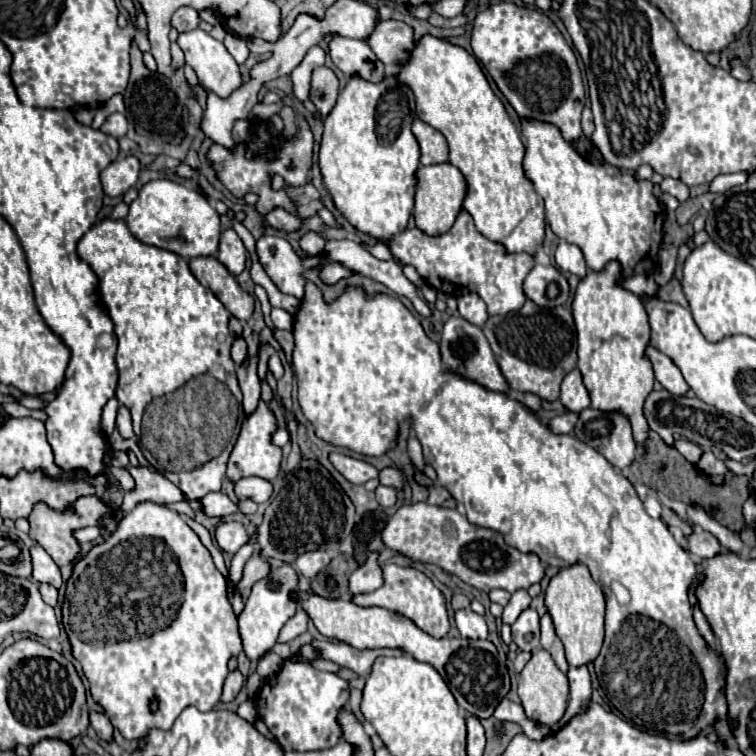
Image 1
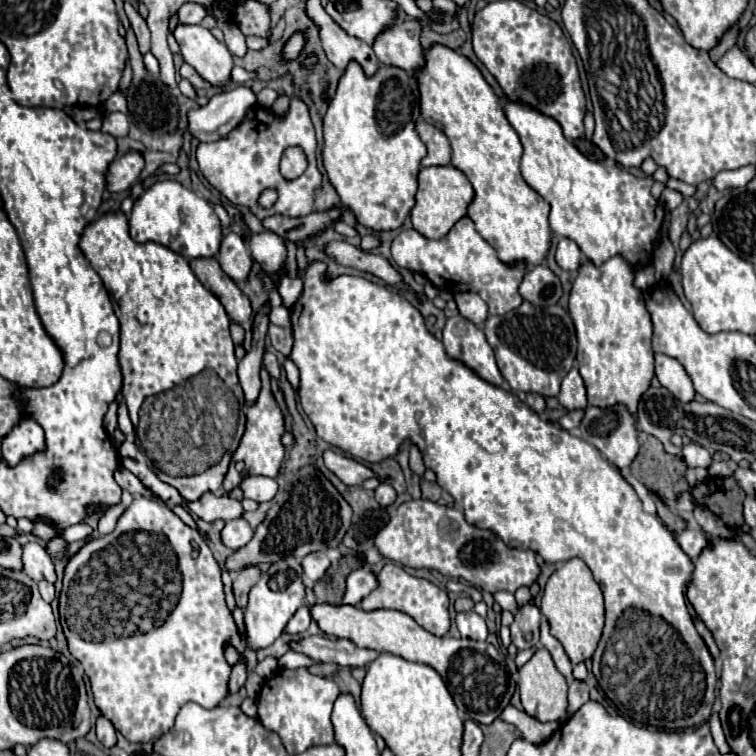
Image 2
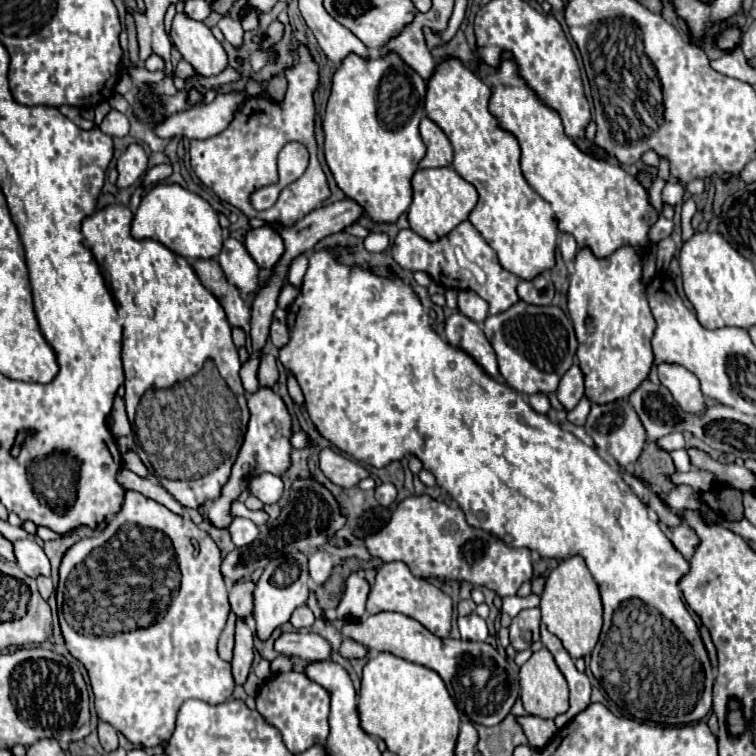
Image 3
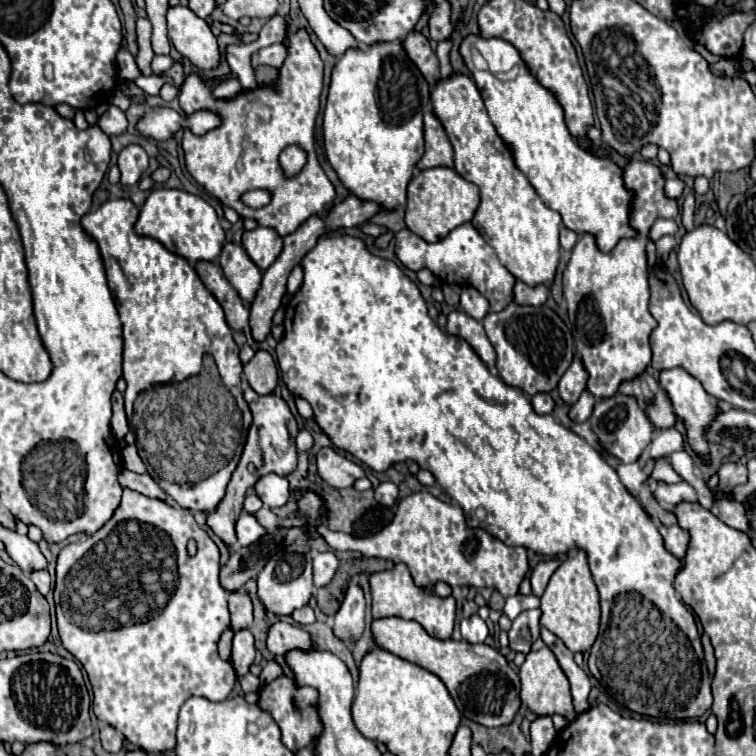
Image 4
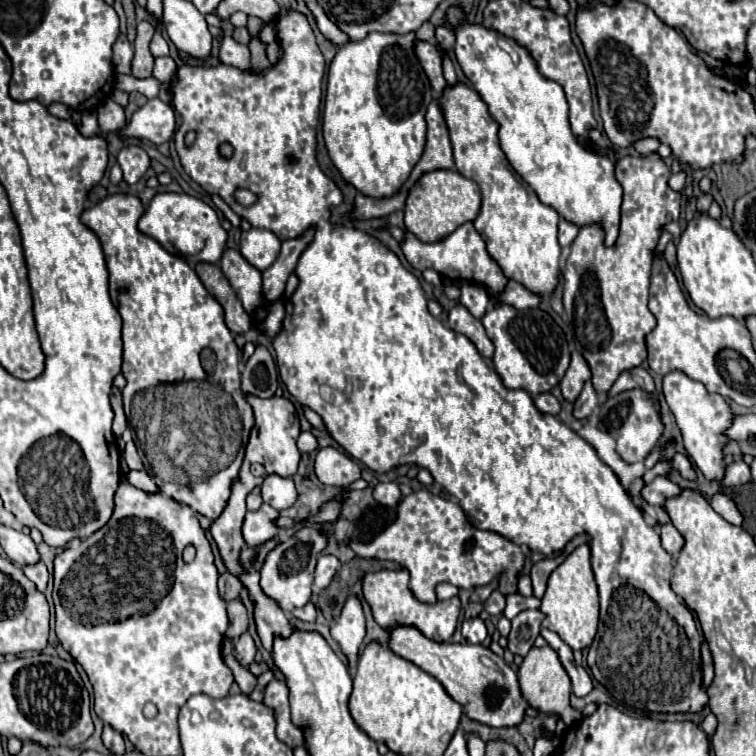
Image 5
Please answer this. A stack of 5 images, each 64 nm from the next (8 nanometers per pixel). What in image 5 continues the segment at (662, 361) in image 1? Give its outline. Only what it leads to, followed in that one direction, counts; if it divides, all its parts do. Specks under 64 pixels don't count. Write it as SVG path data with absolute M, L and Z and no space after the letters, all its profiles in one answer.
M678 370L664 376L662 394L664 394L670 410L676 416L676 424L682 432L684 448L686 448L688 456L692 458L696 468L706 476L706 480L714 480L720 484L726 474L726 466L722 462L724 446L728 444L726 430L728 430L728 426L732 426L732 418L734 418L726 398L720 394L708 392L704 388L704 384L688 378L684 372L678 372Z

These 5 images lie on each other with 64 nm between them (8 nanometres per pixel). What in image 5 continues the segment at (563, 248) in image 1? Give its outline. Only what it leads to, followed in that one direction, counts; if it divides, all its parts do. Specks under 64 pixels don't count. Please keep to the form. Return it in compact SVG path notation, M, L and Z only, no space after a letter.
M560 218L560 222L558 222L558 240L560 240L560 246L570 246L572 240L578 236L578 230L580 228L576 224Z

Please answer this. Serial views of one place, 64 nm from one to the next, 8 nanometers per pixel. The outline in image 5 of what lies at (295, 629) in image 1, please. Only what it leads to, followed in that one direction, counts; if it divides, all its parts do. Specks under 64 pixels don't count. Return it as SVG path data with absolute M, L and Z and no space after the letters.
M308 602L302 608L296 608L292 612L292 616L298 618L298 620L302 620L302 622L314 622L316 620L316 606L314 606L314 602Z

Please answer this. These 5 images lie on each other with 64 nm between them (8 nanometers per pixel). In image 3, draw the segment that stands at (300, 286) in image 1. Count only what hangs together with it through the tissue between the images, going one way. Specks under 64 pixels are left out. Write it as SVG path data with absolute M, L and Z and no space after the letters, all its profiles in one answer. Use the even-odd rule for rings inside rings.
M272 226L250 230L244 238L244 246L260 268L272 268L284 254L284 242L278 230L274 230ZM287 283L284 288L282 288L280 296L278 297L278 306L280 306L282 310L286 310L286 308L292 304L297 294L298 290Z

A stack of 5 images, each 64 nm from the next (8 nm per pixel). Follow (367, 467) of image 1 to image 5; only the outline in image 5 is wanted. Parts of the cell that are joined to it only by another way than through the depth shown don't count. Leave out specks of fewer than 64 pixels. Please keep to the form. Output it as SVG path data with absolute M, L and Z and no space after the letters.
M336 448L318 450L314 470L322 484L340 486L340 488L360 478L360 466L350 456L346 456Z

